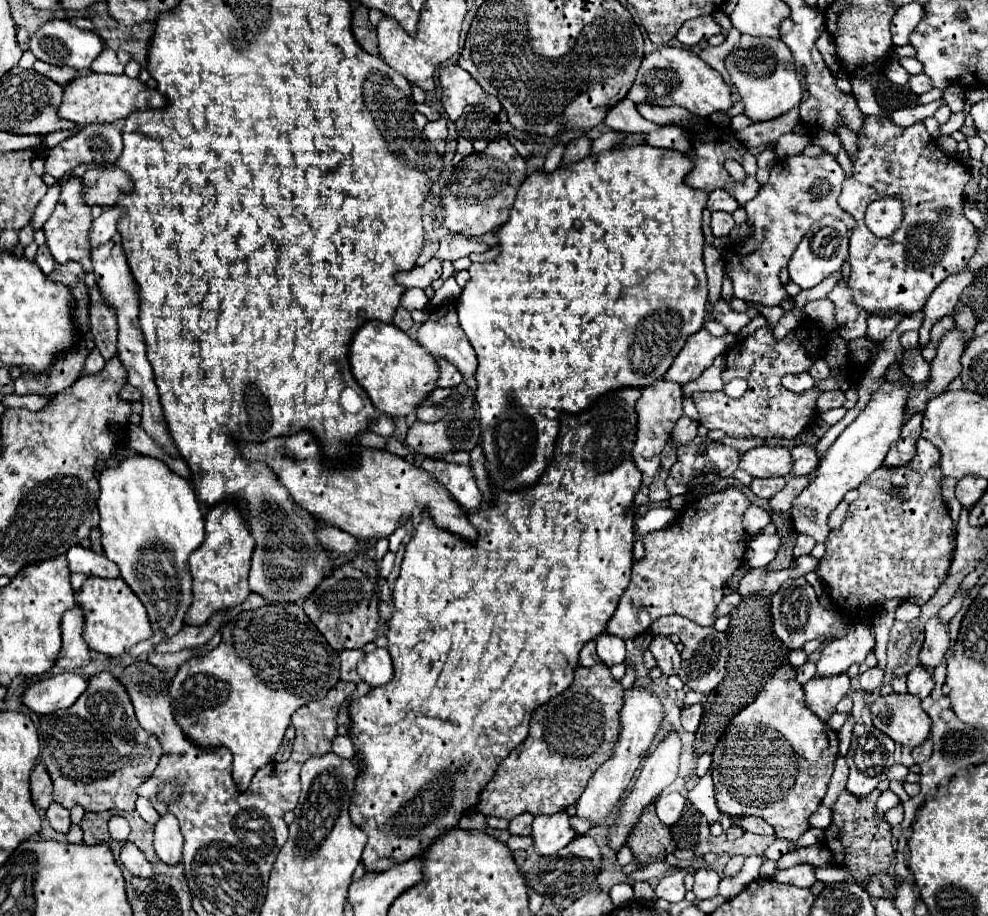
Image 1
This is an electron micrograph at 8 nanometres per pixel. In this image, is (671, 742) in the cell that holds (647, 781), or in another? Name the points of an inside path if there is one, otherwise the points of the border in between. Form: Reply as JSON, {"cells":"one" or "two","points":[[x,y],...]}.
{"cells":"one","points":[[649,781]]}

